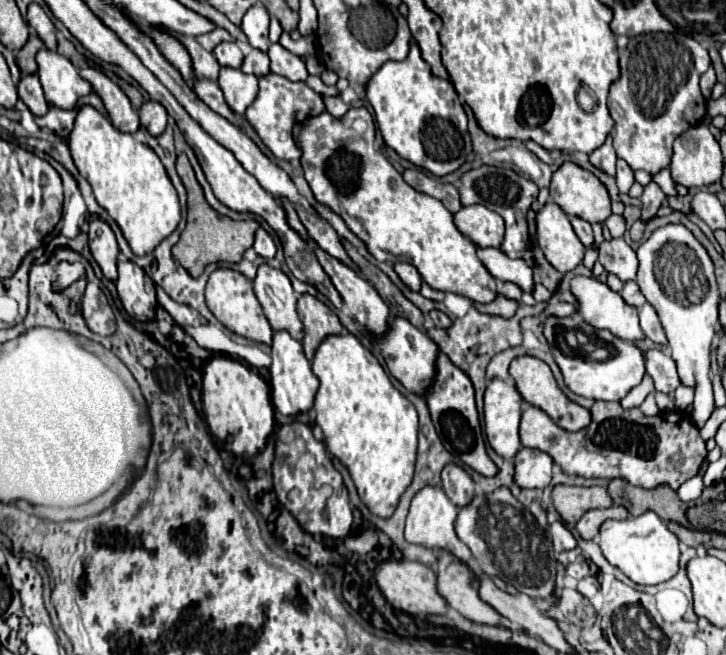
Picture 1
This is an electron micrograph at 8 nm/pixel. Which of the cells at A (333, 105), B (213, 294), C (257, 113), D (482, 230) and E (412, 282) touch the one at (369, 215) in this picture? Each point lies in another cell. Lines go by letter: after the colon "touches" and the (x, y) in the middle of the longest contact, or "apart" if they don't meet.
A: touches (335, 116)
B: apart
C: touches (292, 132)
D: touches (463, 233)
E: touches (412, 265)

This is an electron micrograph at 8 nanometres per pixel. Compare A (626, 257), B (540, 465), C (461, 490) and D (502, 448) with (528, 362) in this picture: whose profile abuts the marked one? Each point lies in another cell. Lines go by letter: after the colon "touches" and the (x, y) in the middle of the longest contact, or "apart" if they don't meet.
A: apart
B: apart
C: apart
D: touches (517, 389)

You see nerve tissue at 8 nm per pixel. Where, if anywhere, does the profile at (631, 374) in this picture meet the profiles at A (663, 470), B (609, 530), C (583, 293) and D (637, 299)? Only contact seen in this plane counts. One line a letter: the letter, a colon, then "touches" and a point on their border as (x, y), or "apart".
A: touches (607, 400)
B: apart
C: touches (625, 340)
D: apart

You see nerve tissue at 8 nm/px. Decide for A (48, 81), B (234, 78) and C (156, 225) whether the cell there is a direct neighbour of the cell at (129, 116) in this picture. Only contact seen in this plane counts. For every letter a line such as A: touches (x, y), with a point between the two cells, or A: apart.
A: touches (85, 79)
B: apart
C: touches (119, 129)

